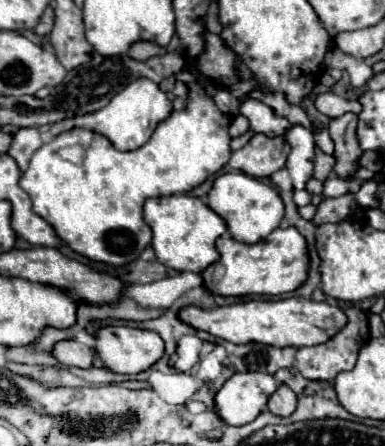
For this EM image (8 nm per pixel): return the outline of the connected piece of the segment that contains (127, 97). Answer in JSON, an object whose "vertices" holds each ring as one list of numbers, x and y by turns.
{"vertices":[[138,78,136,82,130,82,120,94,116,94,112,102,108,102,108,106,104,106,102,110,76,116,76,118,66,118,64,122,56,122,50,126,50,134,58,136,60,132,66,132,72,128,86,128,86,130,104,134,112,142,112,146,116,146,118,150,136,150,148,142,154,128,170,114,172,114,172,102,158,88,158,84,148,78]]}

